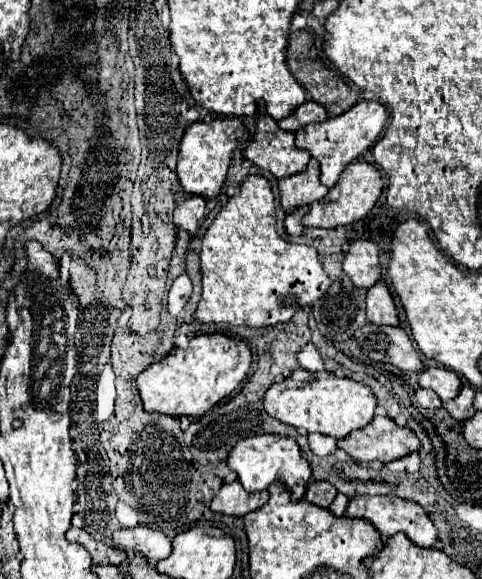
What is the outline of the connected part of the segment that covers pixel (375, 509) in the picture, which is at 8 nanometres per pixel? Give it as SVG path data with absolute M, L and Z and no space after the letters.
M355 496L349 500L349 506L345 510L345 518L369 520L383 538L403 532L405 536L409 536L409 540L413 544L423 546L423 548L431 548L433 542L437 540L437 528L433 526L433 522L425 514L425 510L417 502L409 502L409 500L403 500L397 496L395 498L393 496Z

